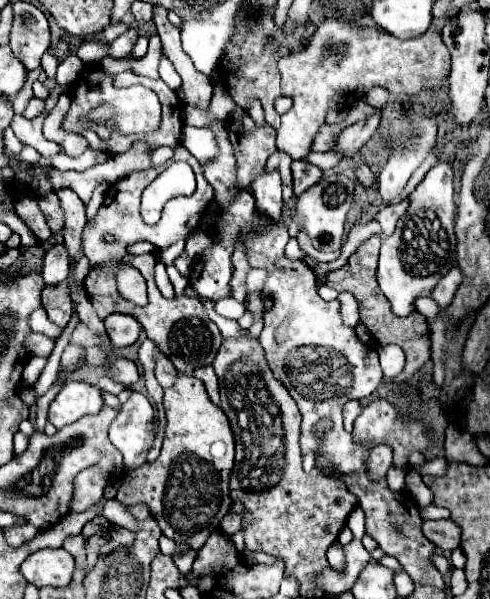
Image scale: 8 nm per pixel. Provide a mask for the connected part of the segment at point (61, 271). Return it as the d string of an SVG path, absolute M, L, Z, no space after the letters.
M54 245L44 257L42 279L46 285L58 285L68 279L70 273L70 259L64 245Z

